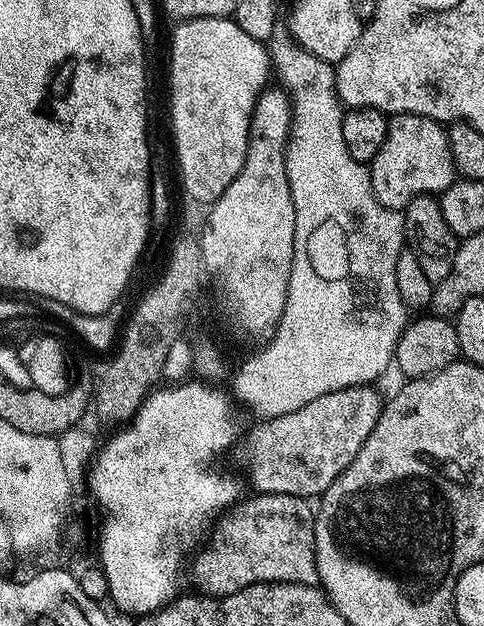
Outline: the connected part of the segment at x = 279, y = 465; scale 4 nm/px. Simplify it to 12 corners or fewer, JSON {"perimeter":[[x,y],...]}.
{"perimeter":[[377,387],[259,423],[250,480],[321,497],[382,413]]}

